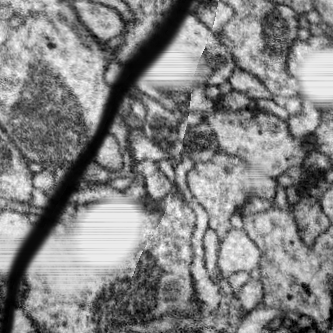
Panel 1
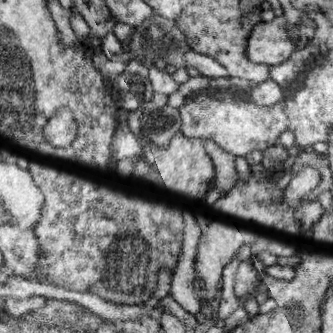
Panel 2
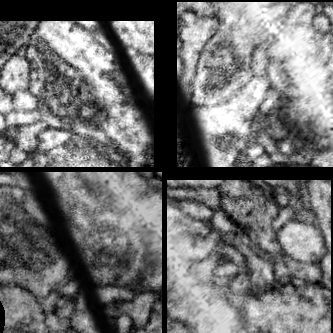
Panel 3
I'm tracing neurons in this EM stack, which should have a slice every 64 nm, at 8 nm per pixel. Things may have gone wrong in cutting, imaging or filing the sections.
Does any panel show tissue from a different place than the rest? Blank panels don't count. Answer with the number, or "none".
none

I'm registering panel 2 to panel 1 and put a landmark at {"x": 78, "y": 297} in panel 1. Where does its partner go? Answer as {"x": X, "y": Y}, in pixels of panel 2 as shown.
{"x": 81, "y": 251}

